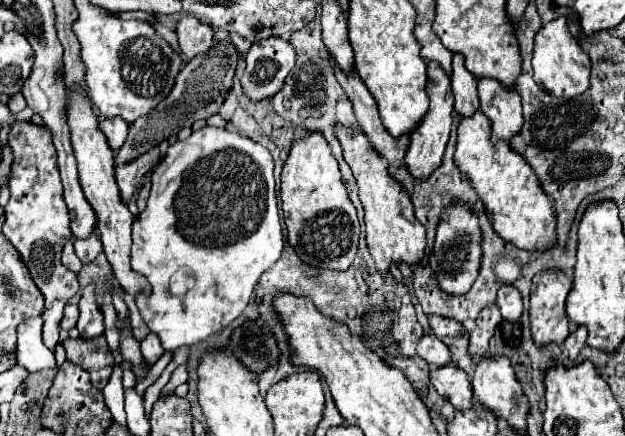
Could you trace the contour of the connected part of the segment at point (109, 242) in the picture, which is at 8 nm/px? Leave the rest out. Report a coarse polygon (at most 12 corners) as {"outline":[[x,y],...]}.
{"outline":[[67,90],[79,180],[123,292],[149,294],[131,268],[135,216],[85,92]]}

